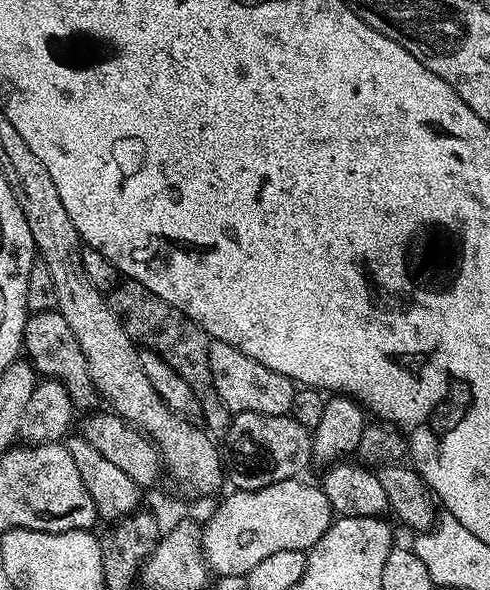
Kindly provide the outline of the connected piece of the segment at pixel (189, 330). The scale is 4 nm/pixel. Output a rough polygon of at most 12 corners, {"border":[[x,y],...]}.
{"border":[[121,280],[110,308],[137,346],[190,383],[209,434],[234,415],[212,385],[210,338],[178,307]]}

